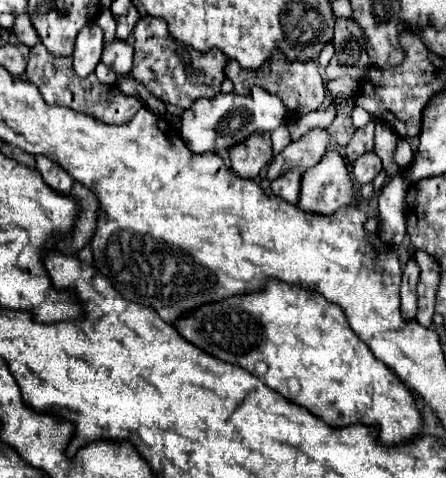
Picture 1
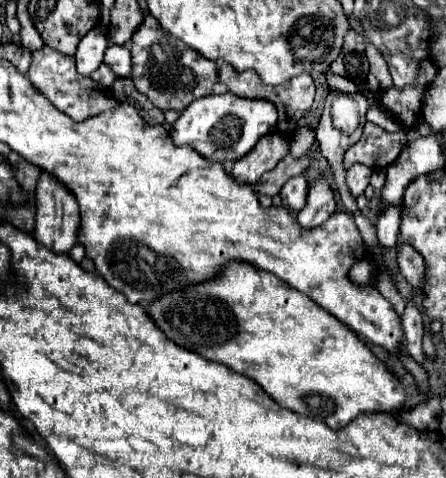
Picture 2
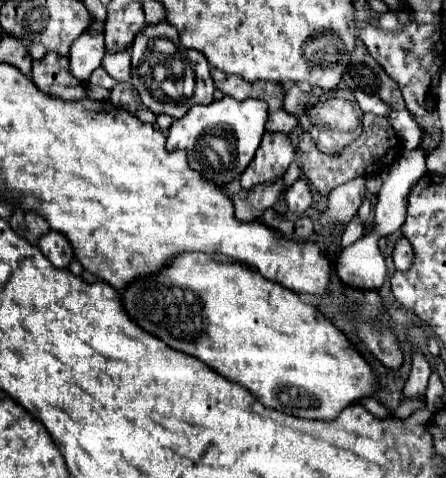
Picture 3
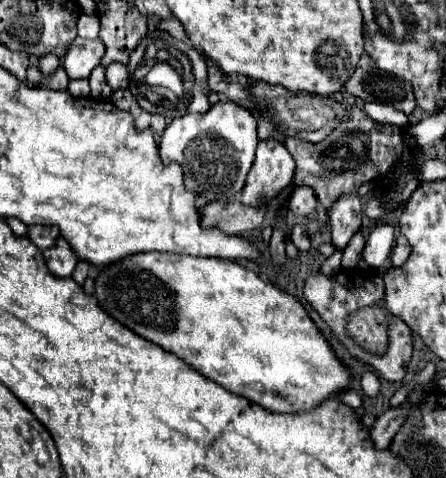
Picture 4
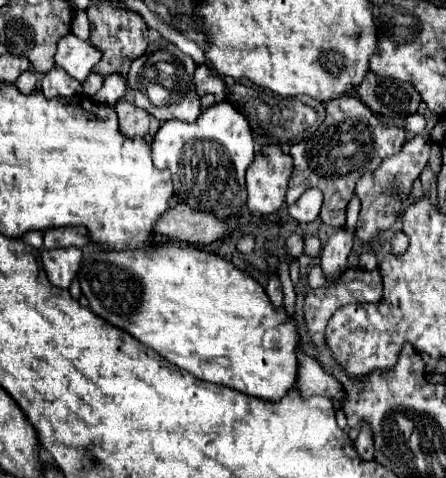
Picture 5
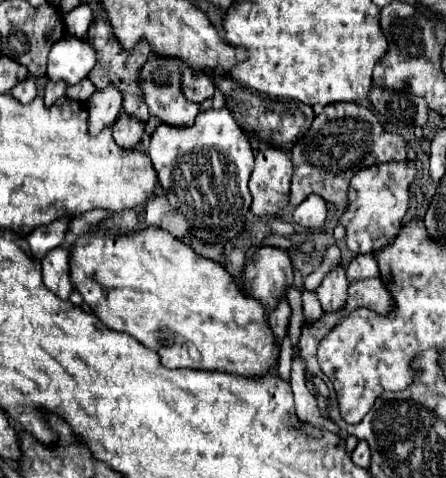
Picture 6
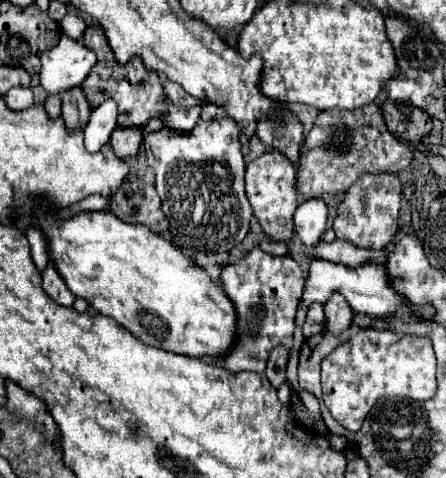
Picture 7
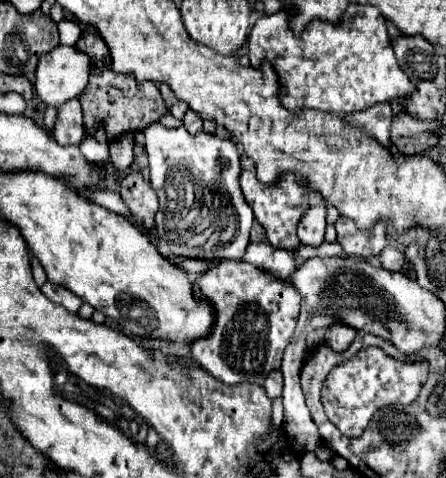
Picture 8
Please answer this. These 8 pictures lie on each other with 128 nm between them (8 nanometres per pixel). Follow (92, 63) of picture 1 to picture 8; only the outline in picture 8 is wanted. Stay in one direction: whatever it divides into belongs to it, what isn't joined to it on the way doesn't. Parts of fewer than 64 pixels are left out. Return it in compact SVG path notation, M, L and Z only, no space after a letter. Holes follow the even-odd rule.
M60 44L38 58L34 90L46 106L60 108L64 102L80 96L88 76L88 56L80 54L74 46Z

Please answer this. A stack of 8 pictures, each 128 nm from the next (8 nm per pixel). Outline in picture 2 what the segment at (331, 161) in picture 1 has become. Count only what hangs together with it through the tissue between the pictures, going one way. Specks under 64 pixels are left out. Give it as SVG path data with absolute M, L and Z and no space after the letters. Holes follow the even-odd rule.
M320 176L308 190L308 202L298 212L298 224L302 228L318 228L324 224L332 214L336 212L336 200L334 192L326 180L326 176Z

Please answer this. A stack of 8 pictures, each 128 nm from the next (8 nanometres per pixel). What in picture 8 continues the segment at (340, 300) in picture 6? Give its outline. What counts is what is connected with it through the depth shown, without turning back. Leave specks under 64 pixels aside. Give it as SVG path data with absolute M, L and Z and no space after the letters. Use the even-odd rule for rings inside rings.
M332 324L326 330L326 344L330 344L330 348L334 352L344 352L352 344L354 336L356 336L356 330L354 328L348 328L346 324L344 326Z

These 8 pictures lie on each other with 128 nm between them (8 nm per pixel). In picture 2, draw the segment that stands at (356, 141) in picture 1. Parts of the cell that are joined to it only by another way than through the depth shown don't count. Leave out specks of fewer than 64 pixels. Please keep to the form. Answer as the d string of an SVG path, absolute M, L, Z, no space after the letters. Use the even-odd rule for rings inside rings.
M366 122L362 138L350 146L344 154L344 168L348 170L352 164L366 164L370 168L386 168L396 160L400 150L406 144L406 134L390 134L380 126Z

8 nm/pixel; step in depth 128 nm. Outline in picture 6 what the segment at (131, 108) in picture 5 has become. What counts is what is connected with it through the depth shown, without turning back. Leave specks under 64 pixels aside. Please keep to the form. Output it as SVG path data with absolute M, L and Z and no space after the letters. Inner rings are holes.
M120 116L116 120L116 124L112 126L112 134L114 134L114 142L120 148L132 150L138 146L142 134L144 134L144 124L140 124L140 120L128 120L128 116Z

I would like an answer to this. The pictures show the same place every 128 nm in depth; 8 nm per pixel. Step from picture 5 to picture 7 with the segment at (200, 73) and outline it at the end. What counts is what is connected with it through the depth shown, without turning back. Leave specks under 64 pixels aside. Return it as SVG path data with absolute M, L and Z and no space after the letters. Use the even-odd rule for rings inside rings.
M164 82L164 92L166 92L168 100L178 108L192 108L192 106L200 104L200 100L192 100L192 96L188 96L176 82Z

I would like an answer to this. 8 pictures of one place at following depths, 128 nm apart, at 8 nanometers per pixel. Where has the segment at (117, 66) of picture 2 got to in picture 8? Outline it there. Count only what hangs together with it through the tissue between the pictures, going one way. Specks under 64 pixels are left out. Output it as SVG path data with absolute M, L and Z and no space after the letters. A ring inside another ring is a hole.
M98 130L96 136L84 138L80 142L80 152L86 156L86 160L94 166L102 166L108 162L110 154L108 154L108 140L104 136L104 130Z

